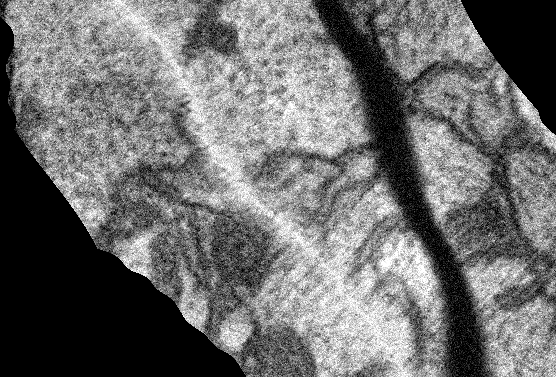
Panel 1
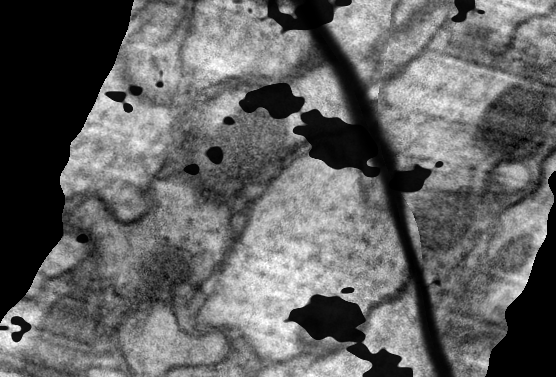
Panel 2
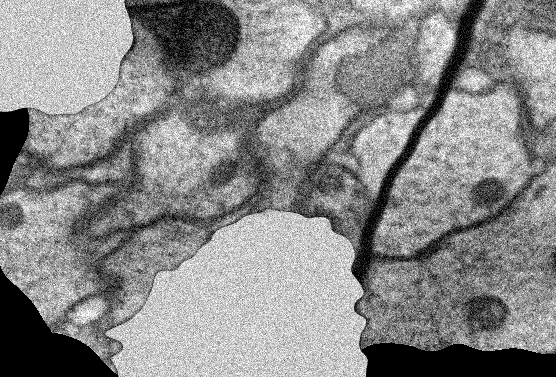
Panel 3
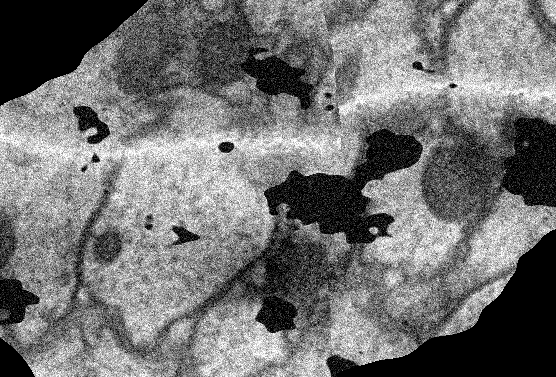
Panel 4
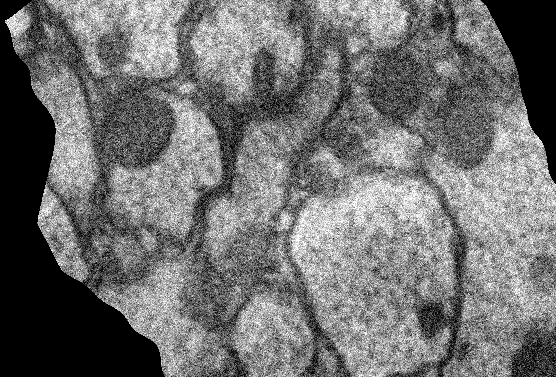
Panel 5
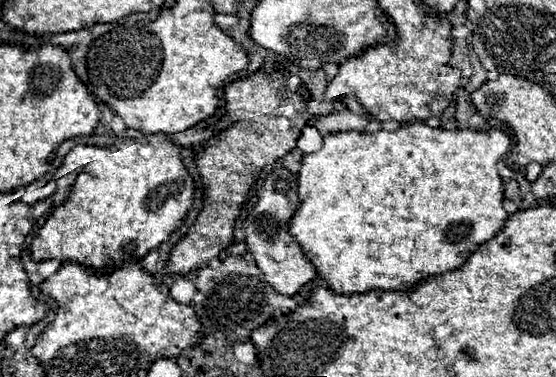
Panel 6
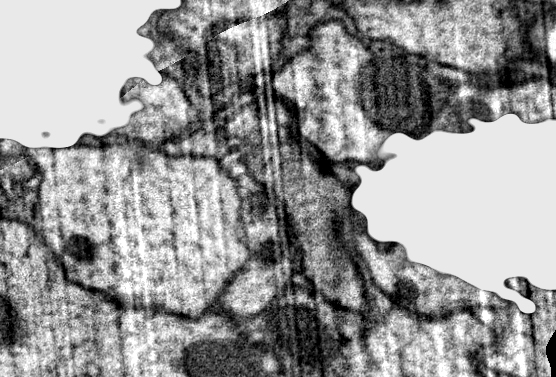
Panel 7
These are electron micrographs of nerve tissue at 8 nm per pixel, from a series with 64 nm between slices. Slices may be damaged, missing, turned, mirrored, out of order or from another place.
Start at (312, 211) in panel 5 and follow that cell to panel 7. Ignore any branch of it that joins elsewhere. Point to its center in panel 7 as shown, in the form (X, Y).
(149, 229)

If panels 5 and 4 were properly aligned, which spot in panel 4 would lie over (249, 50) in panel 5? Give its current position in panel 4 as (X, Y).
(372, 59)

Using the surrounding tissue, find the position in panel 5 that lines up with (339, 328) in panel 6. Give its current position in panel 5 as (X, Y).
(463, 162)

